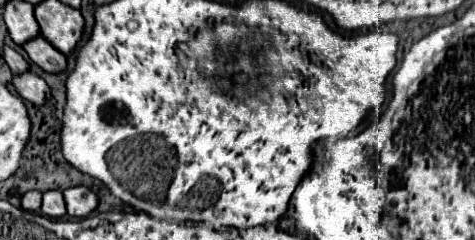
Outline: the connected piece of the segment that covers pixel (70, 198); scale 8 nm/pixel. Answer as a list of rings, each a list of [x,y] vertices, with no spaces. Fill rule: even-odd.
[[[70,187],[64,191],[64,201],[70,217],[88,217],[98,207],[98,195],[90,187]]]

